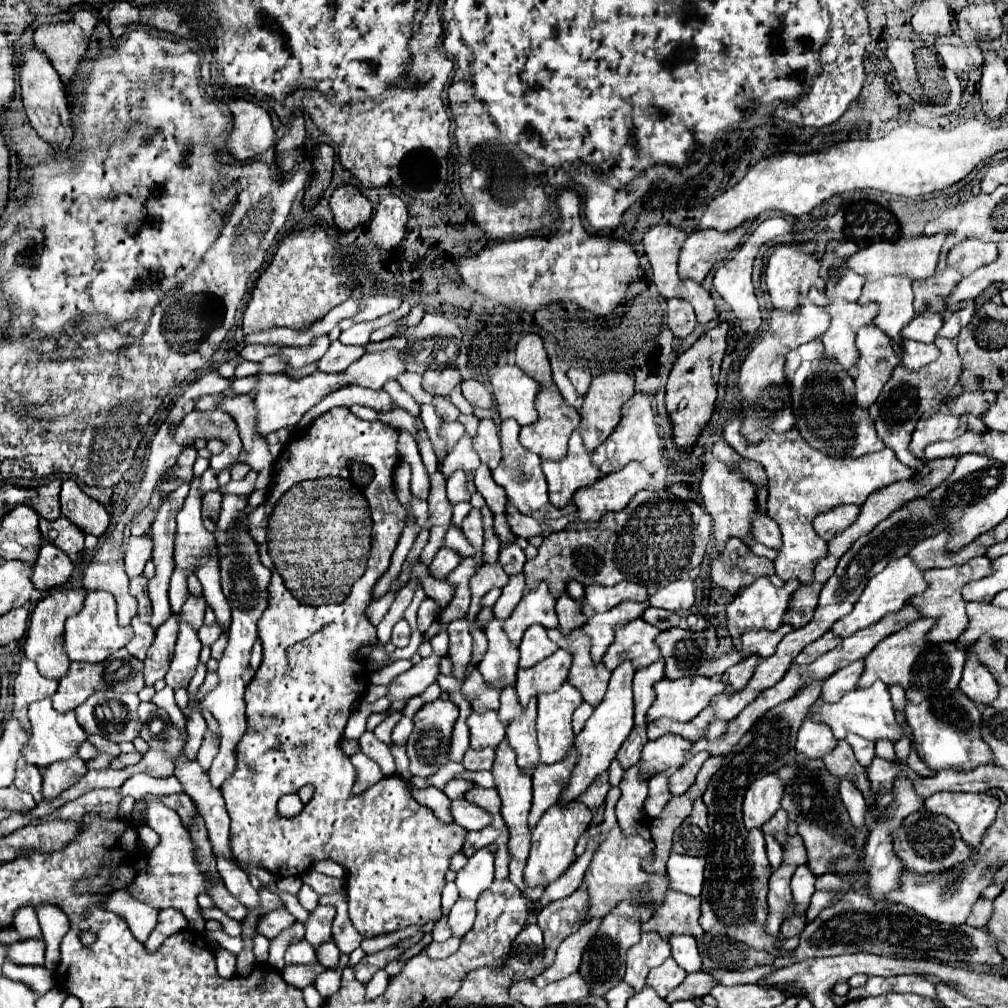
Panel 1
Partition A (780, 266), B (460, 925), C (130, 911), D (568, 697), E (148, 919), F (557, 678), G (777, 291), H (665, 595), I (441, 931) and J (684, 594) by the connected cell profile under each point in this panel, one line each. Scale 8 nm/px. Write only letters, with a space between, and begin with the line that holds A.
A G
B
C E
D
F
H J
I

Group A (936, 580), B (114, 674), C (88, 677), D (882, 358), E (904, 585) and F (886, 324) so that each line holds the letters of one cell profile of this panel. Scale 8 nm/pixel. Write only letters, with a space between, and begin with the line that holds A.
A
B C
D
E
F

